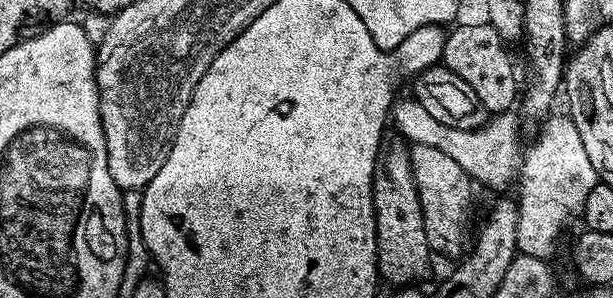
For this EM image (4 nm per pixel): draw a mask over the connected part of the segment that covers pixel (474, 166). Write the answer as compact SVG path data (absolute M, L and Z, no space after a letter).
M400 97L392 103L391 122L394 129L402 137L416 147L437 148L439 152L456 160L457 164L464 168L466 174L474 183L479 183L493 188L507 187L511 182L511 163L517 158L517 134L519 135L518 121L507 111L503 114L494 115L483 127L475 130L461 130L442 124L436 118L430 116L425 107L414 97Z

